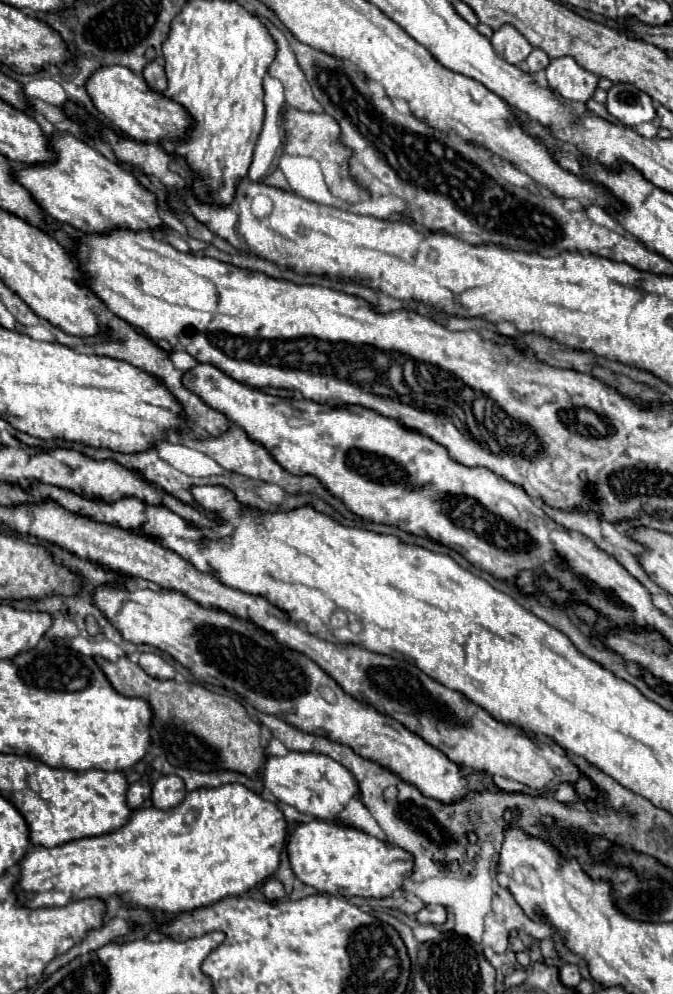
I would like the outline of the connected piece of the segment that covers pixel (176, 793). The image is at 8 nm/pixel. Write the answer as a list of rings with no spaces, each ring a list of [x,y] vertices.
[[[174,774],[162,776],[152,788],[152,804],[156,808],[168,810],[168,808],[174,808],[176,804],[180,804],[184,794],[186,794],[186,788],[184,788],[184,782],[180,780],[180,776],[174,776]]]

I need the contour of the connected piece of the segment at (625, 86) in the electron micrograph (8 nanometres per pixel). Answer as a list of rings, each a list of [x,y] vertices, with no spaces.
[[[628,82],[612,84],[612,88],[608,90],[606,108],[614,118],[618,118],[626,126],[638,126],[642,122],[652,122],[652,118],[656,116],[650,96]]]

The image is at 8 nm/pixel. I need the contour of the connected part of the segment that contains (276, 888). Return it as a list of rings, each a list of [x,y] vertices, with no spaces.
[[[268,878],[268,880],[264,882],[264,896],[266,896],[268,900],[284,900],[284,898],[286,898],[286,892],[284,892],[282,882],[276,880],[276,878]]]

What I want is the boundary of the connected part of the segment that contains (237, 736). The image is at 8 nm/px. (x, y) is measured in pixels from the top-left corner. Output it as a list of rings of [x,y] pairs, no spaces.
[[[96,656],[96,662],[116,692],[144,698],[152,706],[152,740],[164,750],[172,766],[192,768],[198,772],[234,770],[246,776],[260,772],[266,760],[260,746],[260,724],[246,714],[240,702],[230,696],[214,694],[200,684],[178,684],[176,680],[152,678],[138,664],[130,662],[128,656],[120,656],[116,662]]]

